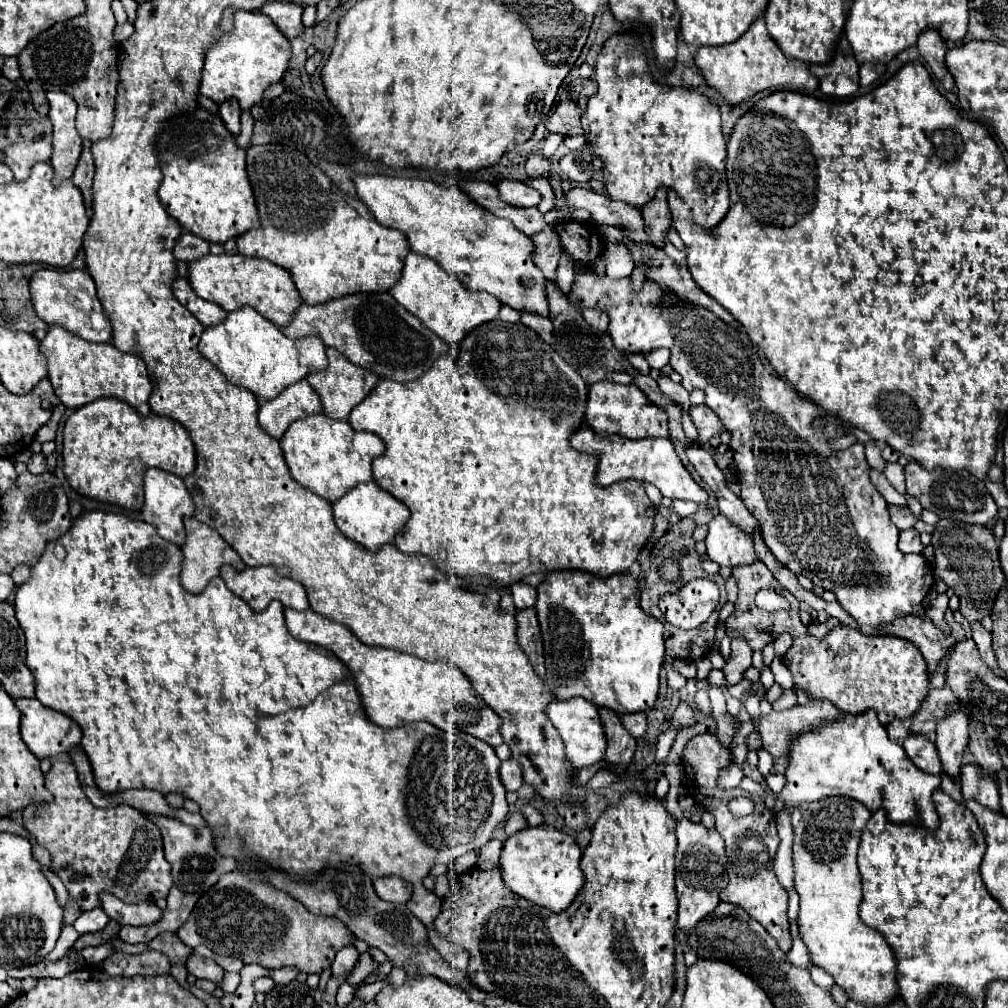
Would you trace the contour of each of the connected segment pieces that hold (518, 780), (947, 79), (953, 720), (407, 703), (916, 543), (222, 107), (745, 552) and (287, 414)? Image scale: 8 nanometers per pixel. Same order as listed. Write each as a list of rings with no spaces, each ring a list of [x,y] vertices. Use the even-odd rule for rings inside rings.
[[[509,758],[501,762],[501,782],[505,782],[505,788],[509,792],[519,790],[519,786],[523,784],[523,778],[521,778],[521,766],[517,760]]]
[[[925,30],[917,40],[917,48],[919,48],[919,54],[925,58],[925,62],[931,66],[931,70],[933,70],[935,78],[941,82],[941,86],[947,90],[953,90],[955,82],[945,66],[947,42],[941,38],[941,34],[937,34],[937,30]]]
[[[957,712],[937,724],[937,752],[943,764],[943,772],[957,780],[961,770],[961,756],[969,738],[969,716]]]
[[[285,608],[285,622],[293,638],[313,642],[331,650],[353,672],[365,714],[377,726],[395,728],[405,722],[425,720],[445,730],[445,722],[447,722],[453,728],[467,732],[487,742],[493,748],[503,744],[499,732],[501,718],[481,698],[477,698],[469,678],[451,662],[445,660],[429,662],[399,650],[365,646],[351,634],[349,628],[313,612],[311,608],[303,612]]]
[[[909,528],[899,534],[899,550],[901,552],[923,552],[923,544],[919,540],[919,532],[915,528]]]
[[[225,100],[223,104],[219,104],[219,114],[221,114],[227,130],[237,136],[241,130],[241,120],[239,120],[241,108],[239,108],[239,104],[235,100]]]
[[[721,514],[709,522],[705,544],[709,560],[717,562],[719,566],[733,568],[739,564],[751,564],[757,558],[753,538],[749,538],[749,534],[741,534],[741,530],[737,530],[737,526],[733,526],[733,522],[727,518],[721,518]]]
[[[303,378],[289,384],[279,396],[259,404],[259,426],[279,440],[291,422],[317,412],[321,412],[319,396]]]

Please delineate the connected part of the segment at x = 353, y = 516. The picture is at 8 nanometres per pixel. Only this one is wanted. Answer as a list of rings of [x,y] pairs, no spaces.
[[[373,480],[357,484],[357,488],[349,490],[343,498],[333,502],[333,516],[337,528],[351,540],[359,542],[367,550],[377,550],[385,542],[393,542],[393,536],[397,530],[403,528],[403,522],[409,520],[409,508],[399,502],[393,494],[385,492],[381,486],[377,486]]]

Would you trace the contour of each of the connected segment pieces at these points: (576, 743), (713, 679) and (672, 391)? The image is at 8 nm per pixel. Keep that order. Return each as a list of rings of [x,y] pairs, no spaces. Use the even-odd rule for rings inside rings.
[[[569,698],[569,702],[557,702],[553,700],[547,708],[547,716],[553,722],[553,726],[559,730],[559,736],[565,744],[565,756],[571,760],[575,768],[591,766],[605,756],[605,732],[599,720],[597,706],[593,702],[585,702],[585,698]]]
[[[711,670],[709,672],[709,676],[705,678],[705,682],[707,682],[707,688],[703,690],[703,692],[709,692],[709,690],[725,690],[725,674],[723,674],[723,670]]]
[[[661,376],[659,378],[659,388],[669,396],[673,398],[673,402],[679,402],[683,406],[683,410],[689,414],[689,392],[681,386],[681,384],[675,384],[673,380]]]

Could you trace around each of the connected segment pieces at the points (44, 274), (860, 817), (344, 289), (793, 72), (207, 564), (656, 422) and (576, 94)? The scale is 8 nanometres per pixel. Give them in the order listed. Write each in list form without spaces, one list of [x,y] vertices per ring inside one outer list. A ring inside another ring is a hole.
[[[41,268],[31,278],[31,298],[33,298],[33,306],[35,306],[37,316],[43,322],[47,322],[49,326],[59,324],[67,332],[81,336],[83,340],[89,340],[89,342],[109,342],[111,340],[111,324],[109,322],[105,324],[103,330],[95,330],[91,324],[91,312],[103,312],[103,310],[97,300],[97,294],[95,294],[93,278],[87,274],[87,270],[63,272],[63,270],[55,270],[55,268]],[[73,290],[85,290],[85,294],[89,294],[89,298],[93,302],[91,310],[81,308],[79,300],[73,296]]]
[[[829,796],[811,804],[801,804],[791,814],[793,824],[793,866],[795,866],[795,890],[801,898],[801,910],[797,916],[801,940],[809,948],[811,964],[821,966],[827,974],[835,978],[847,996],[865,1006],[883,1006],[893,1000],[899,990],[895,982],[895,956],[887,946],[887,940],[873,928],[865,926],[859,918],[861,904],[861,874],[857,868],[857,846],[861,830],[869,820],[871,812],[853,798]]]
[[[281,144],[251,146],[247,148],[247,174],[253,186],[261,226],[237,236],[237,250],[285,268],[291,274],[303,302],[319,304],[355,292],[387,292],[399,280],[403,260],[409,254],[405,234],[377,224],[361,200],[343,194],[337,186],[333,186],[331,180],[307,160],[307,156],[297,150],[283,148]]]
[[[759,16],[749,30],[731,44],[703,46],[695,54],[695,64],[701,68],[709,86],[717,88],[731,104],[739,104],[761,90],[799,90],[813,92],[819,88],[819,80],[809,72],[809,64],[803,60],[787,58],[777,42],[769,36],[763,16]]]
[[[193,516],[191,518],[183,518],[185,522],[185,532],[187,532],[187,540],[185,544],[181,546],[183,550],[183,566],[181,566],[181,586],[187,590],[187,592],[201,592],[207,582],[215,576],[219,576],[219,568],[223,564],[231,564],[233,568],[237,570],[243,570],[245,564],[243,560],[239,558],[239,554],[219,536],[219,532],[215,532],[211,526],[195,520]]]
[[[601,380],[589,386],[589,400],[585,422],[601,436],[623,434],[627,438],[645,438],[645,436],[669,436],[667,414],[663,408],[649,402],[645,392],[635,384],[615,384],[611,380]]]
[[[573,78],[571,82],[565,82],[559,88],[555,106],[545,120],[547,130],[561,134],[561,136],[585,134],[579,120],[581,120],[581,114],[585,112],[589,96],[593,96],[595,92],[597,92],[595,80]]]

